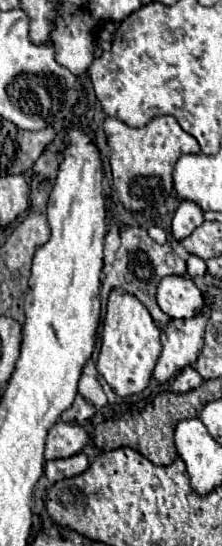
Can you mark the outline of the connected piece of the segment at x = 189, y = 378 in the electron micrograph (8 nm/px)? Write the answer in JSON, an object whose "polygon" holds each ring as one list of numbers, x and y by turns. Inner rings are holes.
{"polygon":[[185,367,181,371,181,375,175,379,175,383,171,385,171,391,175,391,175,393,187,393,187,391,199,387,201,383,203,383,203,377,193,367]]}

